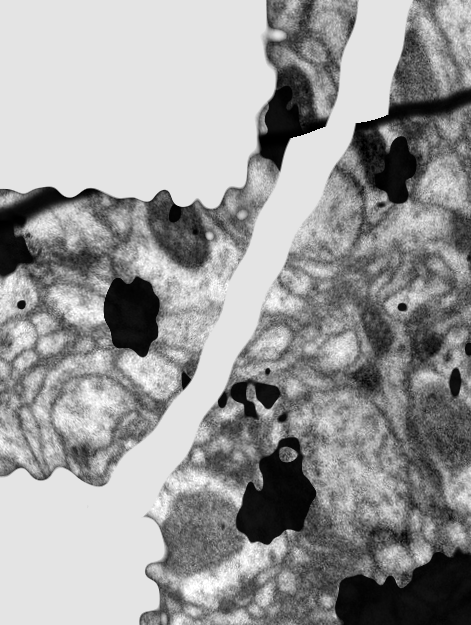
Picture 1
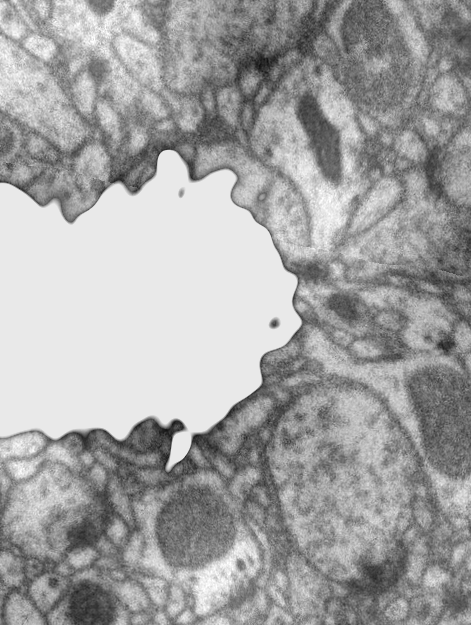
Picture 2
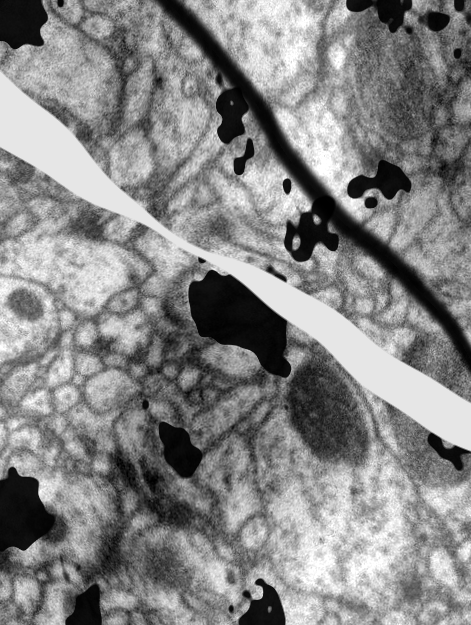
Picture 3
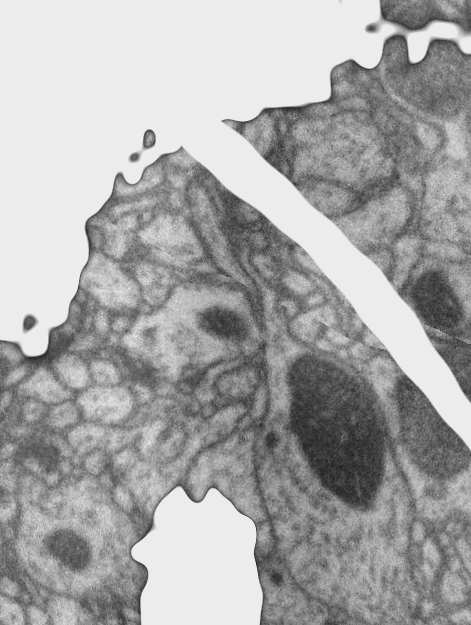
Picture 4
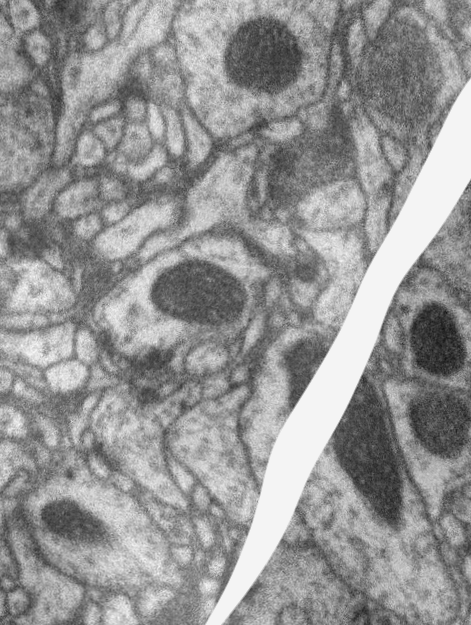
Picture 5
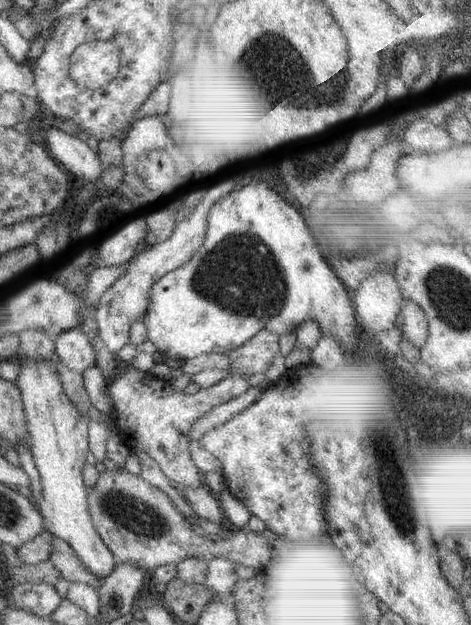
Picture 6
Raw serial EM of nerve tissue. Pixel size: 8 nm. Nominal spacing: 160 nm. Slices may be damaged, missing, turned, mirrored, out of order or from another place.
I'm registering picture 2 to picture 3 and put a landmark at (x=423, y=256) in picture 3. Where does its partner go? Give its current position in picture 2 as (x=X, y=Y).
(x=412, y=246)

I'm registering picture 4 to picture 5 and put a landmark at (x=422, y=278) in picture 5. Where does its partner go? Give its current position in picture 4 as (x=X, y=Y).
(x=428, y=230)

